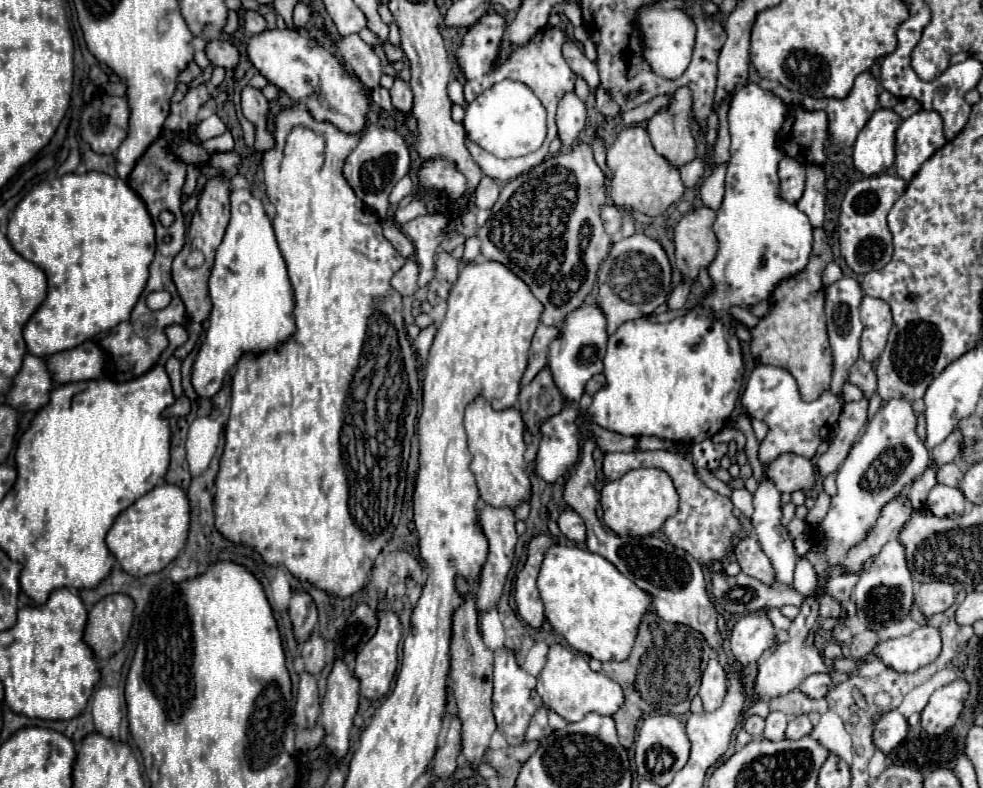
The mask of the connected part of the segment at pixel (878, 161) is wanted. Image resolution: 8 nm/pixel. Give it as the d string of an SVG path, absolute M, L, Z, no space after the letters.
M879 107L861 129L853 143L853 161L857 171L863 175L877 175L889 169L895 161L895 131L901 123L901 117Z

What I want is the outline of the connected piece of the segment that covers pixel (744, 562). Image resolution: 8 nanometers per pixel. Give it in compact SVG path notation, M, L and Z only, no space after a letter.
M743 539L735 547L735 555L743 573L759 579L765 585L775 583L775 569L755 539Z

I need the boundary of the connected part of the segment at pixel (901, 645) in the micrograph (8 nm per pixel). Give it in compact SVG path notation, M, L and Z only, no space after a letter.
M923 625L909 635L895 637L877 645L875 655L895 671L913 673L933 663L941 653L941 635L933 625Z

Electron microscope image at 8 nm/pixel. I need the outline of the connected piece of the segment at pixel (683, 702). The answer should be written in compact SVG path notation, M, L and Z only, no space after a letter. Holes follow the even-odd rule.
M647 613L639 627L639 635L633 647L633 653L627 661L607 661L603 663L603 673L621 685L625 693L625 705L613 715L617 723L619 743L629 749L633 745L635 725L643 713L673 713L683 715L689 713L691 699L697 695L701 685L701 641L699 633L691 631L683 625L671 625L659 619L655 613ZM657 623L663 639L655 639L651 635L651 625Z

